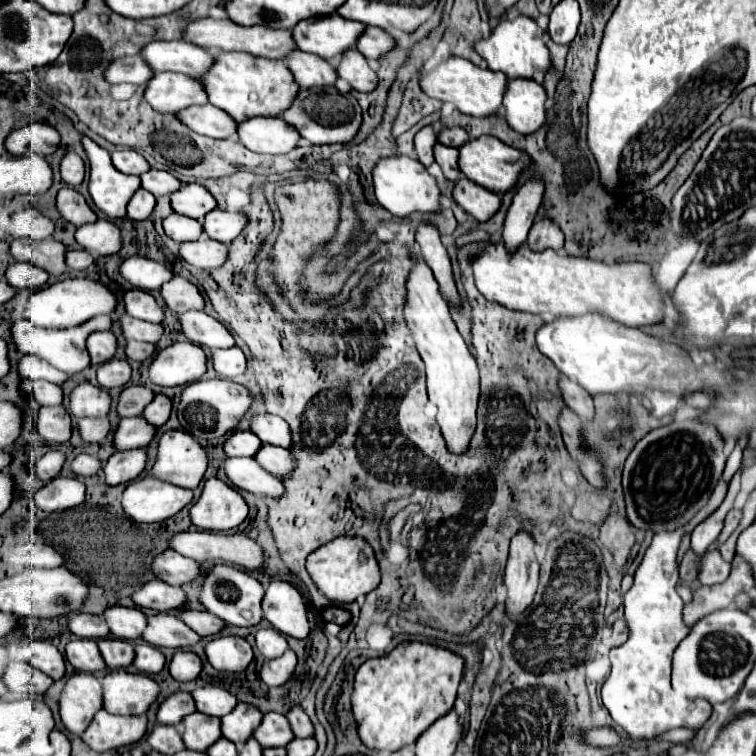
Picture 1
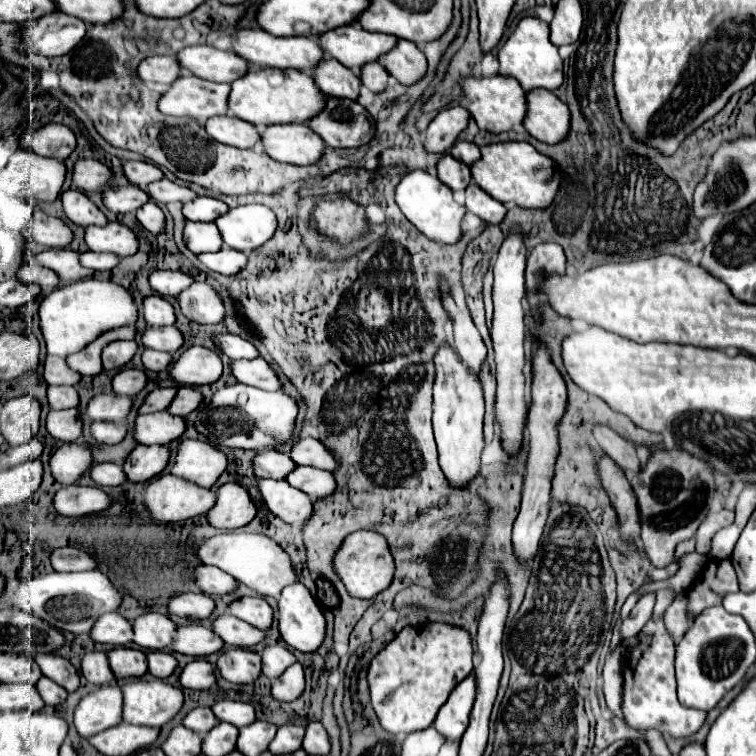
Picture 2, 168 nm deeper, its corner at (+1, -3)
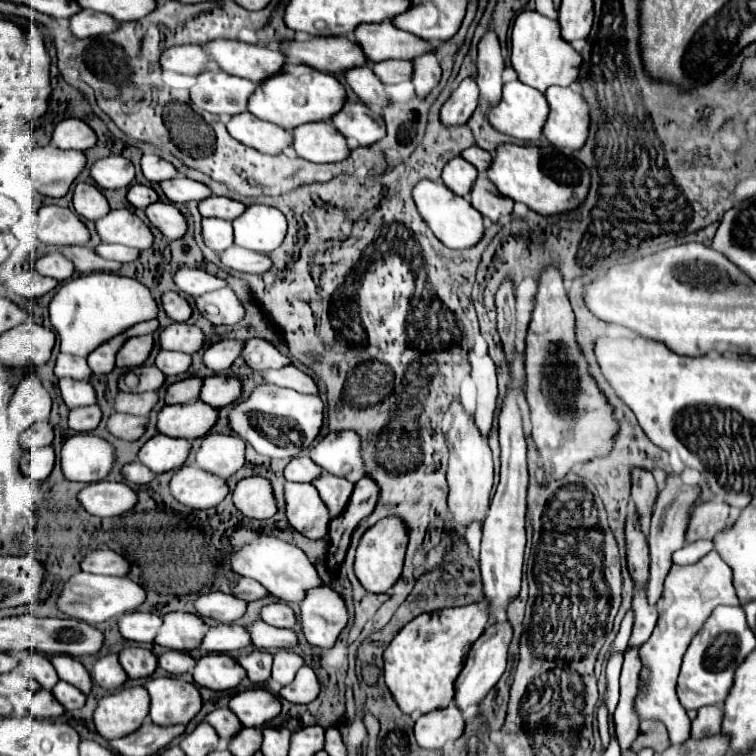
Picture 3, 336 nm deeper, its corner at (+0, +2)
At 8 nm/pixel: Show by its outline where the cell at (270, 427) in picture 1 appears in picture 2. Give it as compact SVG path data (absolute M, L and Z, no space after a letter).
M301 439L291 447L289 457L297 461L297 465L311 465L317 469L325 471L337 471L339 461L331 449L327 449L321 441L317 439Z

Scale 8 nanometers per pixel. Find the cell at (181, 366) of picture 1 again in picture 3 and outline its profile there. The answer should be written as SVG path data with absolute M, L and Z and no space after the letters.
M220 340L202 352L202 362L206 368L210 368L214 372L222 372L232 366L232 362L240 356L240 350L242 350L242 342Z

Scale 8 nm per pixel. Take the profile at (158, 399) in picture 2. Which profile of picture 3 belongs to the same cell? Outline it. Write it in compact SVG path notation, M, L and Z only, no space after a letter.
M184 378L168 386L164 402L166 404L188 404L198 400L198 392L202 386L202 378Z

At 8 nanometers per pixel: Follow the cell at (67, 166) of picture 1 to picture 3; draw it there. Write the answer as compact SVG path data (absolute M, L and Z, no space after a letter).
M124 156L100 158L92 164L90 178L100 188L126 188L134 180L134 166Z

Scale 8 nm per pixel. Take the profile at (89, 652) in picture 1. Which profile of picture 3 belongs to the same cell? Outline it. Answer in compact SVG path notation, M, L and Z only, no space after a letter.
M104 654L96 658L92 666L92 680L98 682L106 690L116 690L126 682L126 672L118 662L116 654Z

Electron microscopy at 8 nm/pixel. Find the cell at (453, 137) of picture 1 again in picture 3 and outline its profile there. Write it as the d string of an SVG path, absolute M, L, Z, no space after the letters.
M478 146L466 148L466 150L462 152L462 158L464 158L464 160L468 160L470 164L474 164L474 166L478 168L478 172L484 172L484 170L488 170L488 166L490 166L490 162L492 162L492 156L490 156L490 152L486 152L486 150L478 148Z

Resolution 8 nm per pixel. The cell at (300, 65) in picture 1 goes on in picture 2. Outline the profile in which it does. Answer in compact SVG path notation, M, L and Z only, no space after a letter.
M335 59L321 61L313 71L313 79L319 85L319 89L329 97L347 97L347 99L359 97L361 87L359 75Z

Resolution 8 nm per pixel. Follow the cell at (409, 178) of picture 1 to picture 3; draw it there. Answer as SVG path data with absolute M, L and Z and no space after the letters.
M428 178L420 180L412 190L412 198L414 198L414 204L416 204L420 216L424 218L424 222L430 226L434 236L444 246L460 250L460 248L470 248L470 246L480 242L480 238L484 234L482 214L478 210L474 210L472 204L466 198L456 196L442 182L434 182L434 180L428 180Z

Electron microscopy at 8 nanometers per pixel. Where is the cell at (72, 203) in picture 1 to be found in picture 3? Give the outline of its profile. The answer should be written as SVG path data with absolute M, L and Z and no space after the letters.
M76 184L74 186L74 196L72 196L74 210L86 218L86 220L98 220L110 212L110 206L102 192L92 186L92 184Z

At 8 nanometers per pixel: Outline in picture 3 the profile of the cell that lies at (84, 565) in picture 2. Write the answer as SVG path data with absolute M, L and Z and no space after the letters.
M92 550L84 556L84 560L80 562L80 568L84 572L92 572L92 574L124 576L130 566L120 554L116 554L112 550Z

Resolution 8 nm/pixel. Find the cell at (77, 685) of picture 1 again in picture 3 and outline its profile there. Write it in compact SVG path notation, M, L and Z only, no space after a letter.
M126 686L110 692L98 700L94 710L96 732L106 740L134 732L148 716L148 704L148 692L142 686Z

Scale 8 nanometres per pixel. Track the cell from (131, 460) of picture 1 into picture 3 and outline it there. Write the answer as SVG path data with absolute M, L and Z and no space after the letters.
M164 434L152 436L138 452L138 460L154 474L180 468L190 452L190 440L168 438Z

